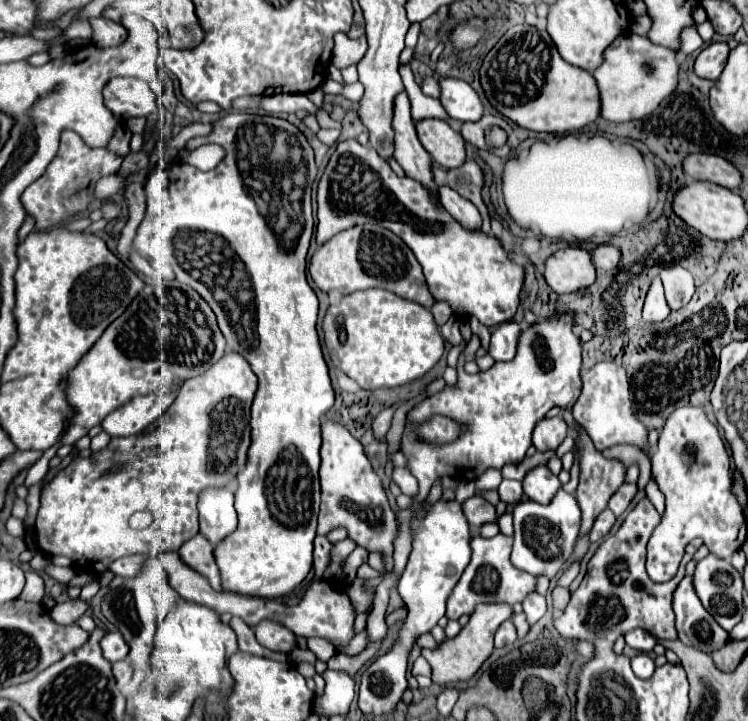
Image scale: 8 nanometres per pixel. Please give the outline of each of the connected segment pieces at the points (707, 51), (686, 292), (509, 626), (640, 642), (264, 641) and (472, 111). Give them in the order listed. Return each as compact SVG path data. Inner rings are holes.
M725 41L709 43L707 47L703 47L703 51L699 53L699 57L695 61L695 73L701 79L715 81L721 75L721 71L725 69L727 57L729 57L729 45Z
M679 265L661 269L661 281L663 281L665 297L671 309L681 309L683 305L689 303L689 299L695 293L693 275Z
M505 621L505 623L497 629L497 635L495 635L495 647L513 645L515 639L517 639L517 631L515 631L513 621Z
M633 629L633 631L629 631L625 635L625 641L627 641L629 647L633 647L637 651L643 651L643 653L653 651L653 647L655 647L655 637L649 631L645 631L645 629Z
M261 621L261 623L253 625L251 629L255 631L257 641L271 651L289 653L297 645L295 635L285 625L277 623L277 621Z
M441 77L439 87L441 87L439 101L451 119L465 123L483 117L483 105L477 93L471 89L471 85L459 79Z

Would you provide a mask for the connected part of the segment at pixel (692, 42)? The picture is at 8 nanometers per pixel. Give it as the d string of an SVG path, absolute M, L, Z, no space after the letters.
M693 27L693 29L685 29L685 33L681 35L681 57L685 57L687 53L693 53L695 49L699 49L699 47L703 47L703 39L699 37L699 33L697 33L697 29Z

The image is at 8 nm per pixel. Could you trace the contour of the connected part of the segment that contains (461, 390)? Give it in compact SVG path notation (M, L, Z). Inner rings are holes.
M559 313L547 319L541 319L533 325L523 325L521 337L517 341L517 353L511 361L497 361L491 369L479 371L475 375L457 371L457 383L445 385L443 391L427 397L417 403L405 419L405 429L401 435L401 453L407 459L407 471L419 481L419 491L429 495L429 489L435 479L451 475L457 479L467 479L481 475L487 469L501 469L507 463L519 463L527 449L531 447L531 433L553 407L571 407L581 393L581 339L573 333L575 317L573 313ZM433 415L445 415L461 425L461 435L451 443L431 443L417 435L417 427L429 421Z

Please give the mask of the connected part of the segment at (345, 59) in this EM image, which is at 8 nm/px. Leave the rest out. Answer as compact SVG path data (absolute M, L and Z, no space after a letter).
M336 33L334 36L333 57L331 63L337 69L345 69L349 65L355 65L361 61L361 57L365 55L367 49L367 39L359 37L355 41L351 41L344 33Z

